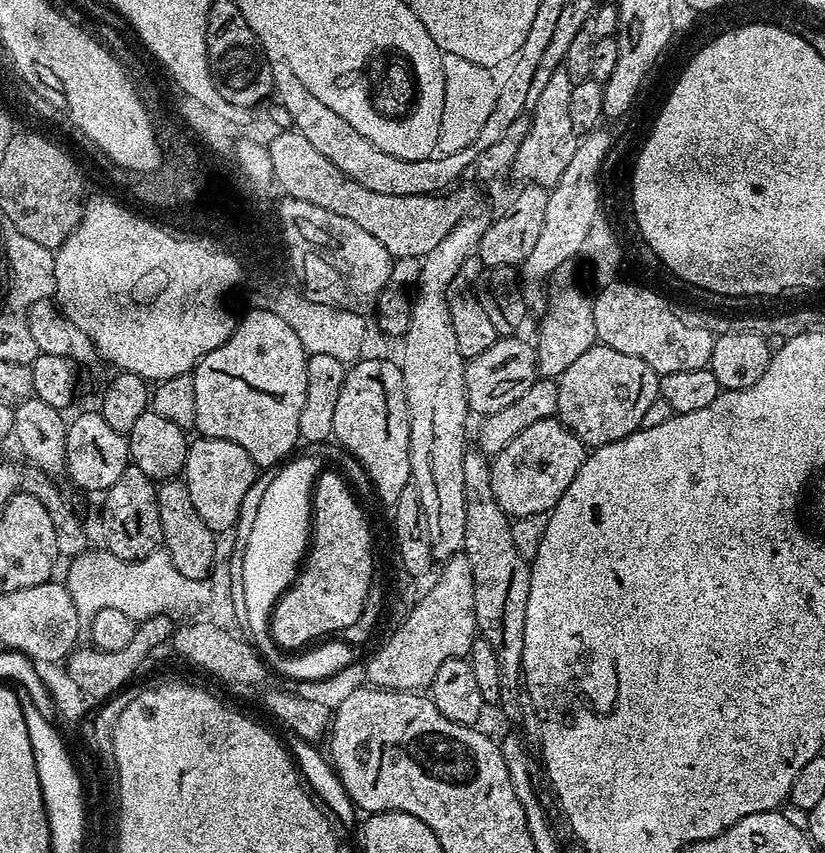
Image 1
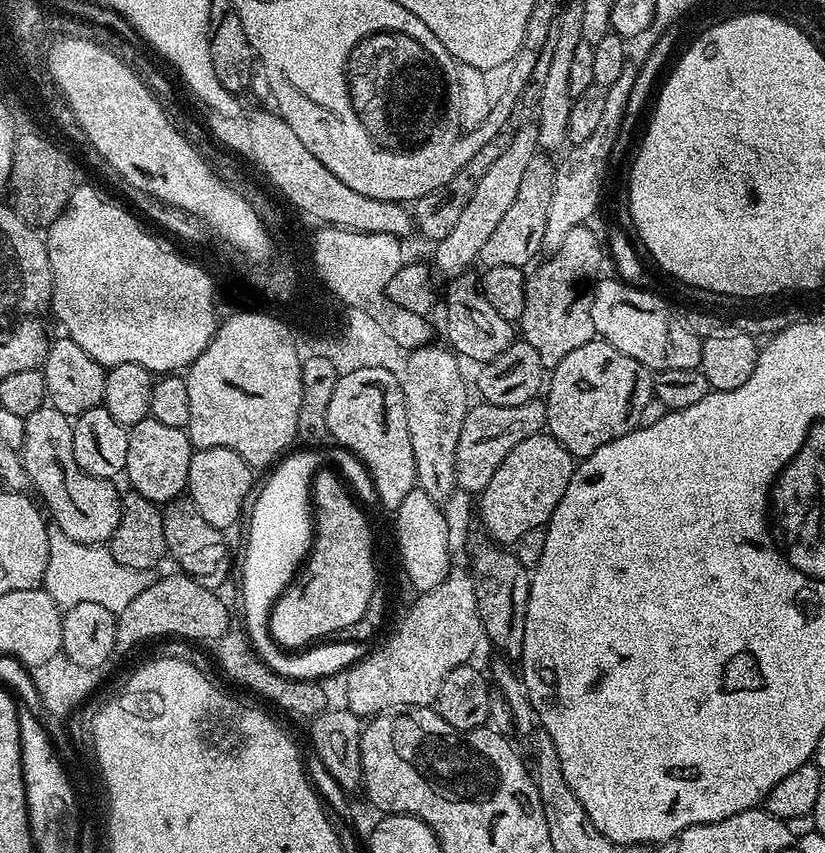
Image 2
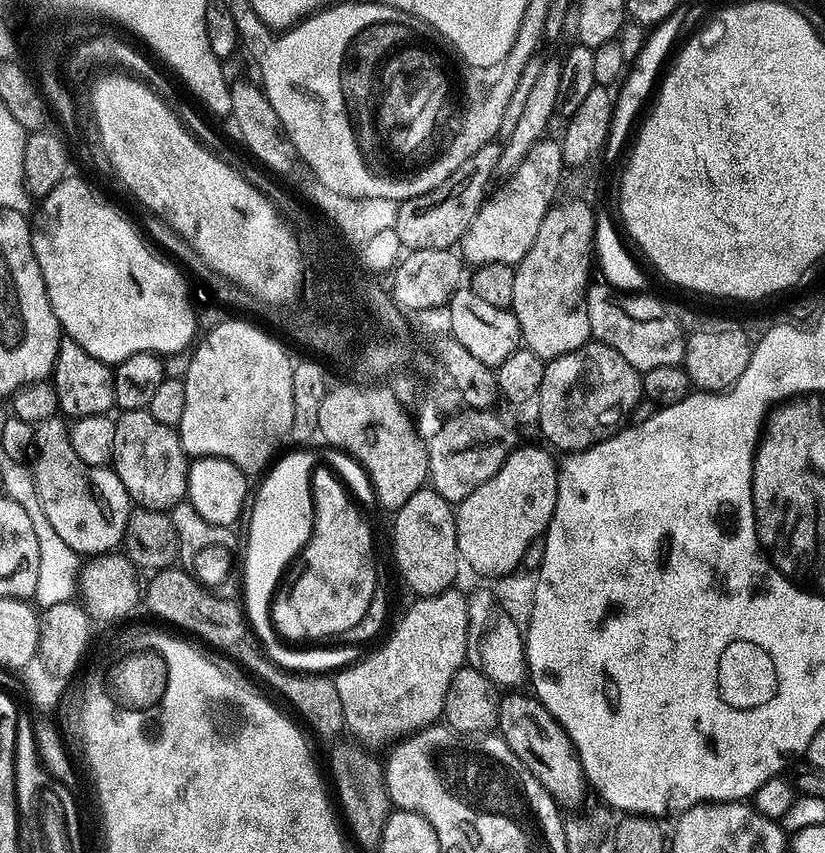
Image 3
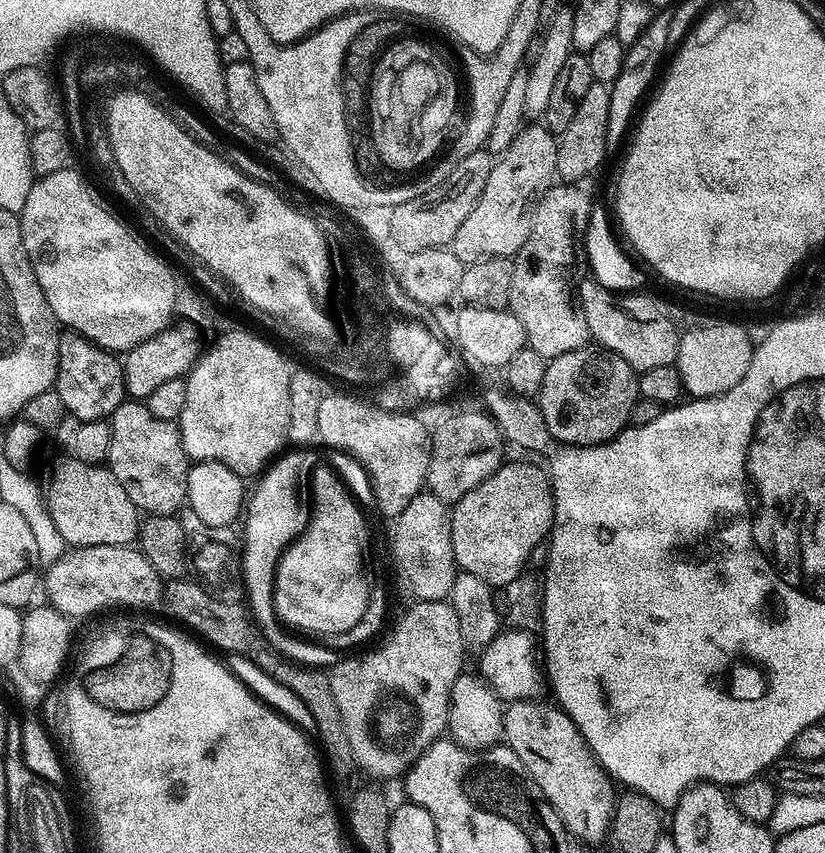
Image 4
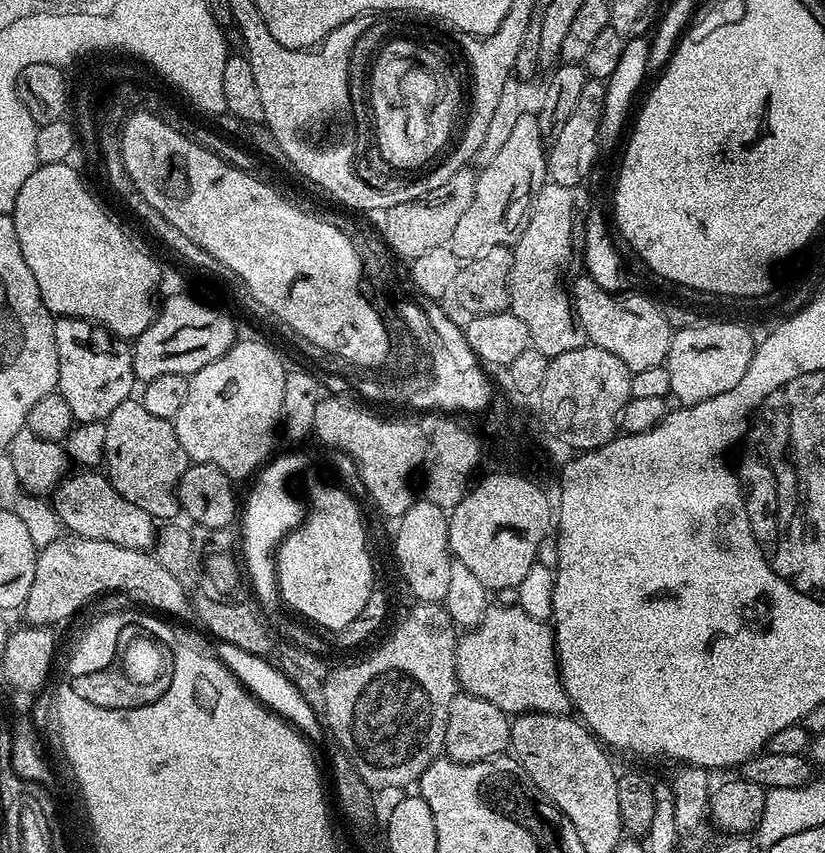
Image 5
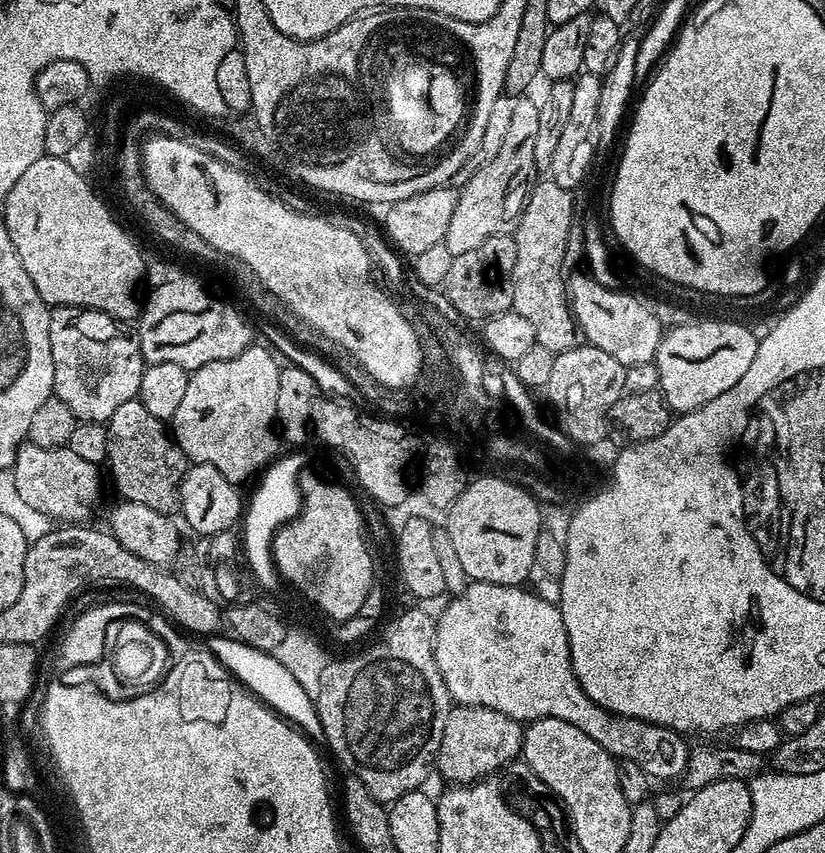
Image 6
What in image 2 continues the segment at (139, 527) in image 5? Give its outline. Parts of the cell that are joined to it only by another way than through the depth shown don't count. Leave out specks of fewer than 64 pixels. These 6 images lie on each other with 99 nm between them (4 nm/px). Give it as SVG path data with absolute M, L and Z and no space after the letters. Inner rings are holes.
M45 402L38 410L34 410L34 414L24 417L24 425L24 469L32 479L32 488L40 491L39 499L51 523L60 528L66 538L74 538L74 542L103 545L111 541L120 521L122 496L119 491L116 493L117 485L113 481L86 474L86 470L74 462L73 421L62 414L62 410Z

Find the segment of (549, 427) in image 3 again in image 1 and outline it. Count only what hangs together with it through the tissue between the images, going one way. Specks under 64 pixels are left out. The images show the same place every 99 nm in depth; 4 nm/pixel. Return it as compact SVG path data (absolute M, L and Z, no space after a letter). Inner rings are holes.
M599 342L565 370L556 380L556 385L556 416L588 450L618 442L632 432L639 432L646 409L660 394L660 376L646 366L642 358L622 354L622 350L614 350Z

